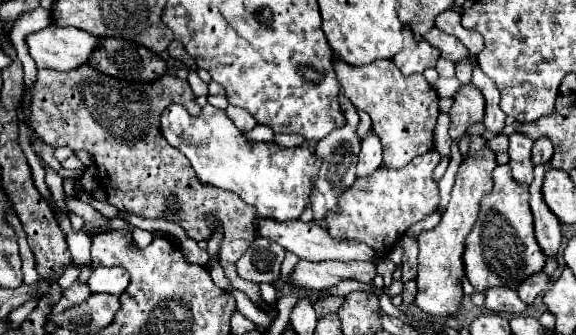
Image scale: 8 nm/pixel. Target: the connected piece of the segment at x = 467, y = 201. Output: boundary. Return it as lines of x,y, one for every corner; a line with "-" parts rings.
477,122
473,126
467,128
467,136
469,136
469,152
467,152
467,158
463,160
463,164
459,166
459,172
455,176
455,186
451,190
451,200
445,208
445,212
441,214
441,222
433,228
433,230
423,230
419,236
417,236
417,242
419,242
419,274
417,274
417,296
415,296
415,304
429,316
449,316
449,314
457,314
459,308
461,308
461,298
463,298
463,292
461,292
461,284
459,280
463,278
463,260
461,260
461,254
463,254
463,242
465,242
465,236
467,236
467,230
471,230
471,226
475,224
475,214
479,214
479,202
483,200
483,196
489,194
491,190
491,170
497,166
495,162
495,152
487,146
487,140
483,138
483,132
485,132
485,124
483,122

